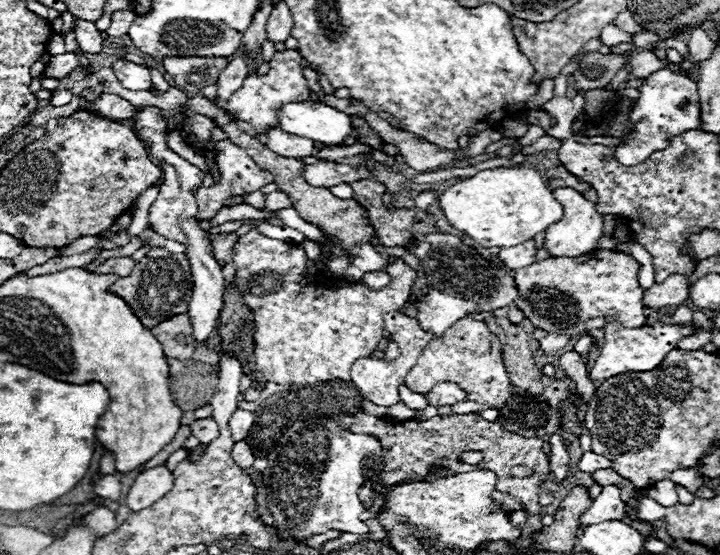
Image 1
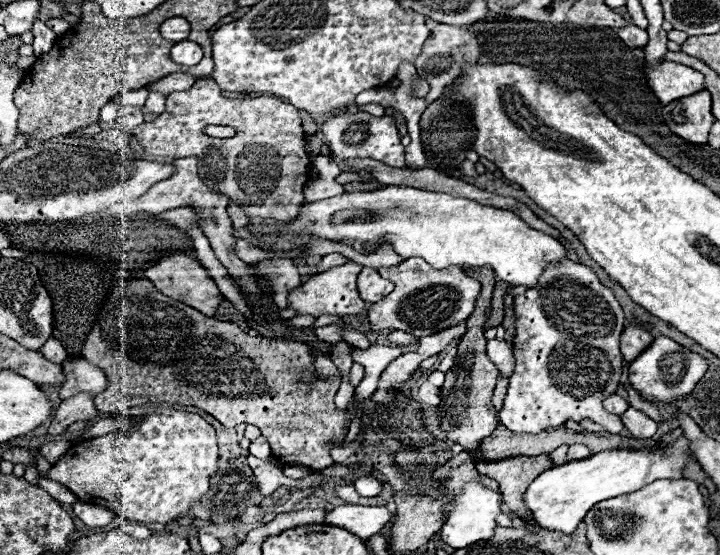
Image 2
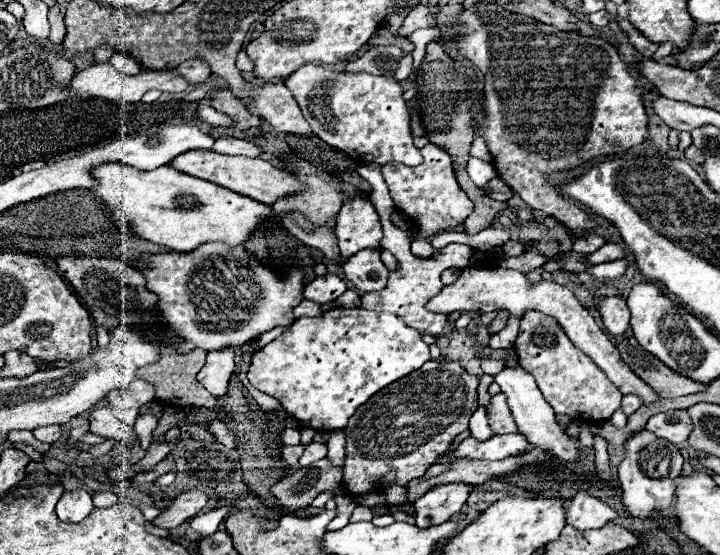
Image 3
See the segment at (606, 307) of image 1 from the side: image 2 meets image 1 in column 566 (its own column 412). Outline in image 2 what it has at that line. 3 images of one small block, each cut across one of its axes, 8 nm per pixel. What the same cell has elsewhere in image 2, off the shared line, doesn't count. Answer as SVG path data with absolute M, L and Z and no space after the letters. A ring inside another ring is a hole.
M408 258L398 266L382 266L378 272L384 278L390 278L396 288L392 294L388 294L384 300L372 304L368 308L368 318L372 322L372 330L404 330L408 334L414 334L416 338L438 334L440 330L446 330L450 326L456 326L464 322L472 310L474 300L480 292L480 282L466 276L462 268L450 266L442 270L434 270L430 264L426 264L422 258Z

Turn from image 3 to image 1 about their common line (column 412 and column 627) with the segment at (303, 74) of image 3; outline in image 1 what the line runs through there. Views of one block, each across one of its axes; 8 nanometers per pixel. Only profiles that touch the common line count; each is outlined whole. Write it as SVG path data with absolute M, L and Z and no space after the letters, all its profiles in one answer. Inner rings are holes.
M668 68L654 72L640 86L640 98L636 100L636 106L630 112L630 120L636 126L634 134L628 136L626 146L616 148L616 160L620 160L624 166L634 166L634 164L644 162L652 152L668 146L668 138L682 134L684 130L702 128L696 82L684 74L672 72Z

